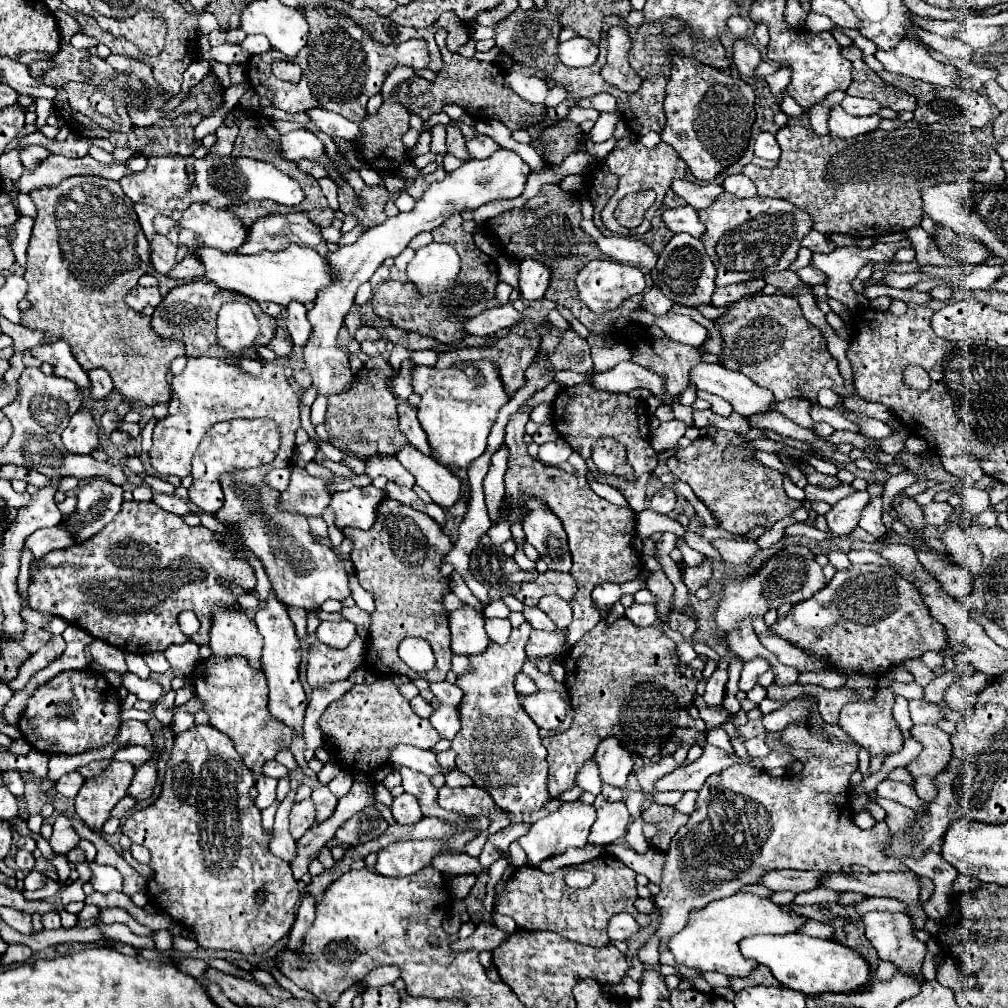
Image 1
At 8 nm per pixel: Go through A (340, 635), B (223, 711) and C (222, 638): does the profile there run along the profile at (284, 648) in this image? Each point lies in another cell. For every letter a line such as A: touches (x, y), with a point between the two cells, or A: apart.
A: apart
B: touches (269, 710)
C: touches (262, 645)

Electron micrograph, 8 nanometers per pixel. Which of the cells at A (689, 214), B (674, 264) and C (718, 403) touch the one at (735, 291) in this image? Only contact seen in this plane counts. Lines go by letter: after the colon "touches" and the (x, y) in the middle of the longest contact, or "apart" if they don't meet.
A: apart
B: touches (712, 295)
C: apart

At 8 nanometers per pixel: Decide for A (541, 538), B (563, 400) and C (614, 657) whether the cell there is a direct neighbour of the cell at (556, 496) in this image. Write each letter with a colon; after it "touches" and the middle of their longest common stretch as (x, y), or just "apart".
A: touches (562, 525)
B: touches (582, 458)
C: touches (581, 636)

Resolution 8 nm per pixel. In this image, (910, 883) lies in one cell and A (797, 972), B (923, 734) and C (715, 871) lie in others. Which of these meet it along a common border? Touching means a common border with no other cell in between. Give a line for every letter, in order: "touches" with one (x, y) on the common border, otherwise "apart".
A: apart
B: apart
C: touches (889, 872)

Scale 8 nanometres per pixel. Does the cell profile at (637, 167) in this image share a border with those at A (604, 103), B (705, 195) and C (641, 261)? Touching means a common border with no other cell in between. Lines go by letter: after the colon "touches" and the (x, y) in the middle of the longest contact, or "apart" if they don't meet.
A: apart
B: touches (674, 179)
C: touches (622, 235)

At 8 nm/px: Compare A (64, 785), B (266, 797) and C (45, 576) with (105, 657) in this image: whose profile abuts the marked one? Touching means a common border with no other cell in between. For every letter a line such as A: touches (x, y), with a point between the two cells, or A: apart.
A: apart
B: apart
C: touches (110, 644)

